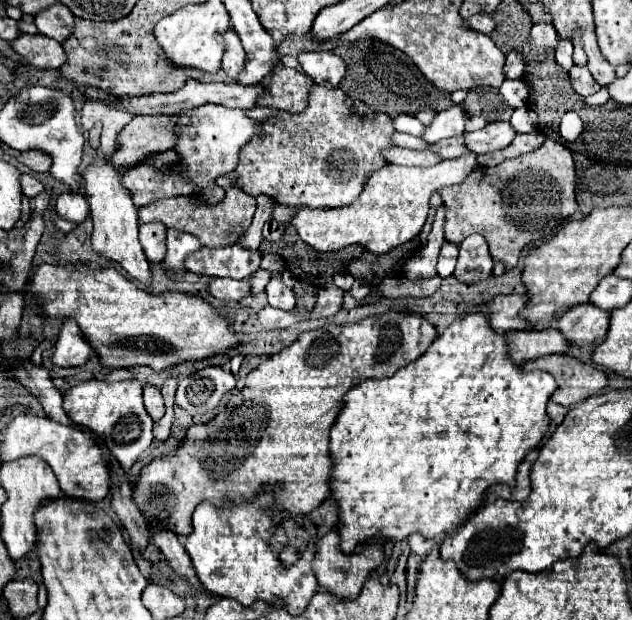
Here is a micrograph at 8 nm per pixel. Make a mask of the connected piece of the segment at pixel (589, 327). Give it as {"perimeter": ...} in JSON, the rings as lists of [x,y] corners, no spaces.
{"perimeter":[[[583,303],[571,307],[571,311],[567,311],[555,327],[571,345],[587,347],[605,339],[609,329],[609,313],[591,303]]]}

